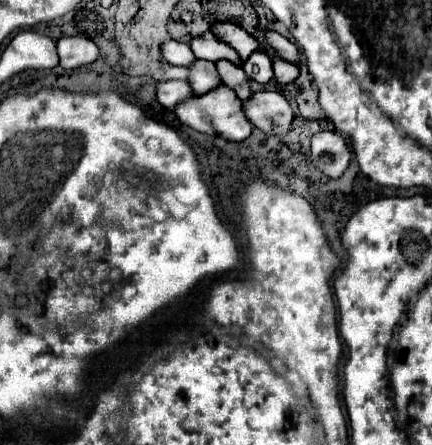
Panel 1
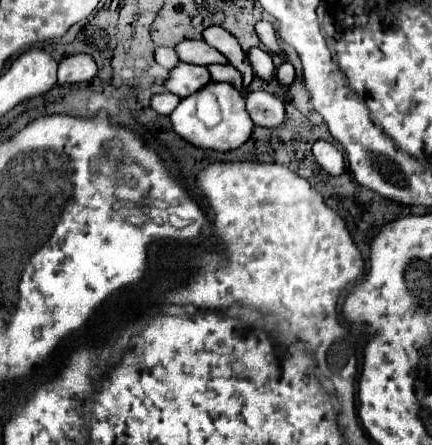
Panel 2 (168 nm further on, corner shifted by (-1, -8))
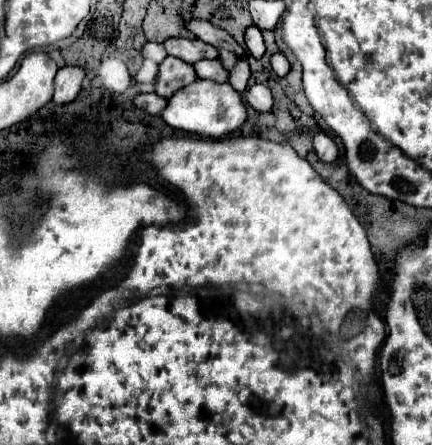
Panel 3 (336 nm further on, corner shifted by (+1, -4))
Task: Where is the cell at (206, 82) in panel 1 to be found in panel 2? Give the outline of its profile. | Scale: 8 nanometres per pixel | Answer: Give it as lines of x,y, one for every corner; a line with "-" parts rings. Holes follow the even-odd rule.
179,62
169,72
169,78
165,80
165,90
179,96
179,98
185,98
209,82
211,82
211,78
209,78
209,70
205,66

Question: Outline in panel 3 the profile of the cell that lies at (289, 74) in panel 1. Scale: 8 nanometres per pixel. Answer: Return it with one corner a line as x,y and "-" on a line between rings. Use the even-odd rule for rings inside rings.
277,52
277,54
271,56
271,68
273,68
273,72
275,72
277,76
285,76
285,74
291,70
289,60
287,60
281,52

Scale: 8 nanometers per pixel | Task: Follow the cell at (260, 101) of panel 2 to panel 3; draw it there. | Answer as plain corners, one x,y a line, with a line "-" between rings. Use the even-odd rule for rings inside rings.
253,84
247,88
247,104
257,112
269,112
273,108
273,94
263,84

